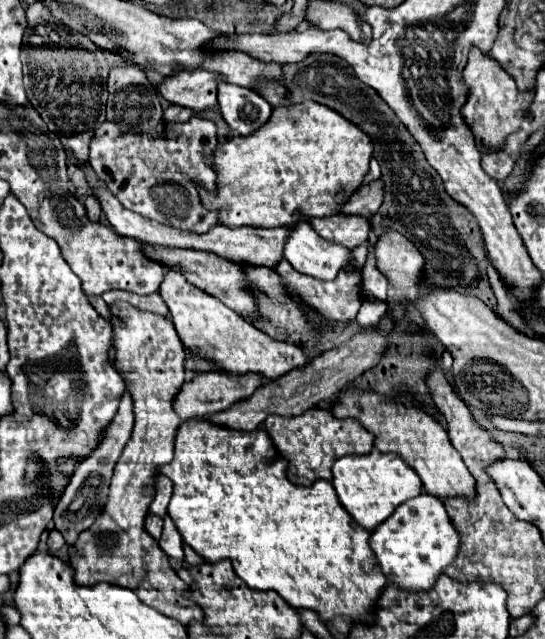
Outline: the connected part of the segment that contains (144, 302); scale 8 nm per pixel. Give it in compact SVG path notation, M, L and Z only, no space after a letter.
M118 292L116 298L126 300L126 302L130 302L132 306L136 306L140 310L148 310L148 312L156 312L156 314L164 314L164 316L168 314L168 308L166 308L166 304L164 304L164 300L160 298L158 292L150 294L150 296L134 296L130 292Z

